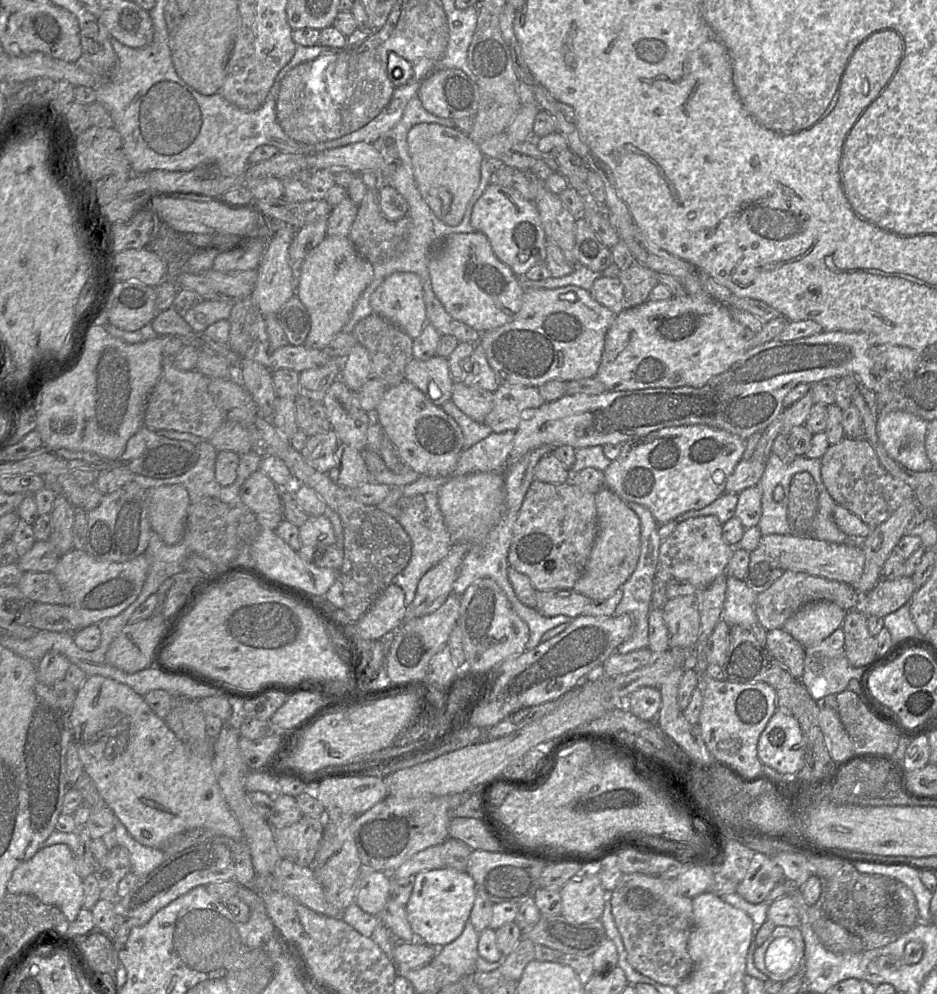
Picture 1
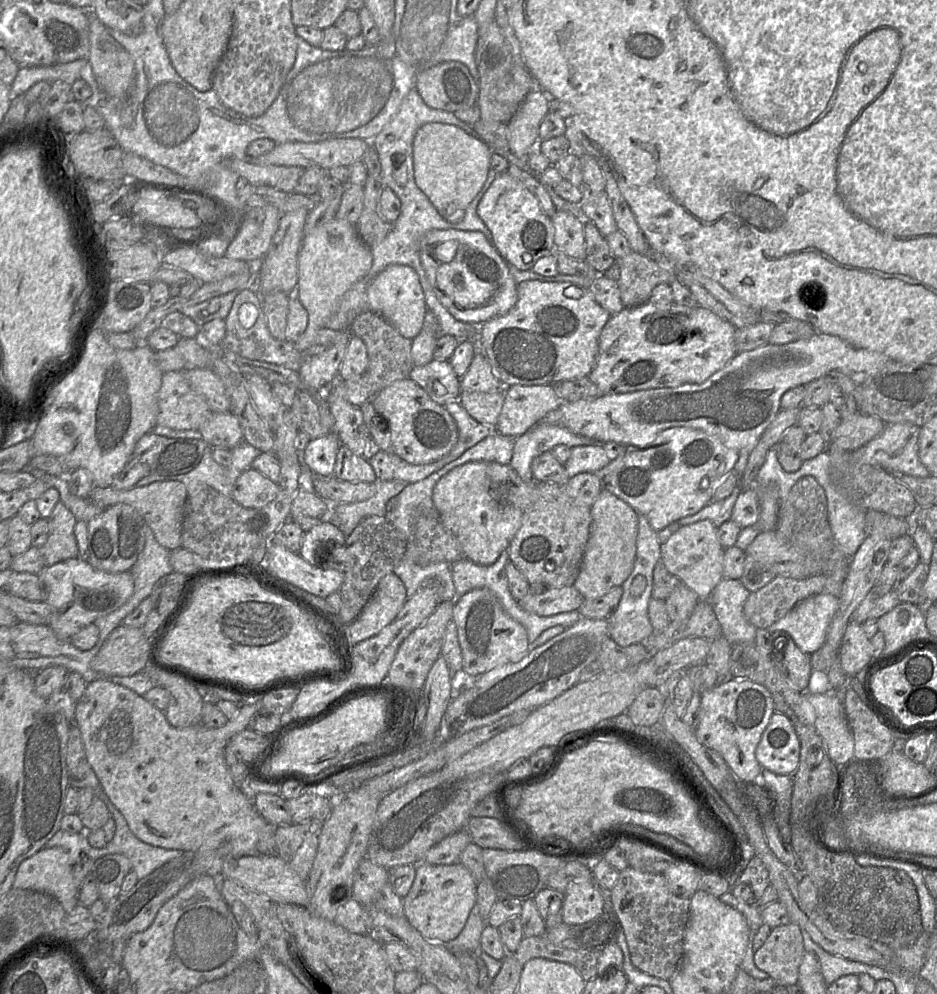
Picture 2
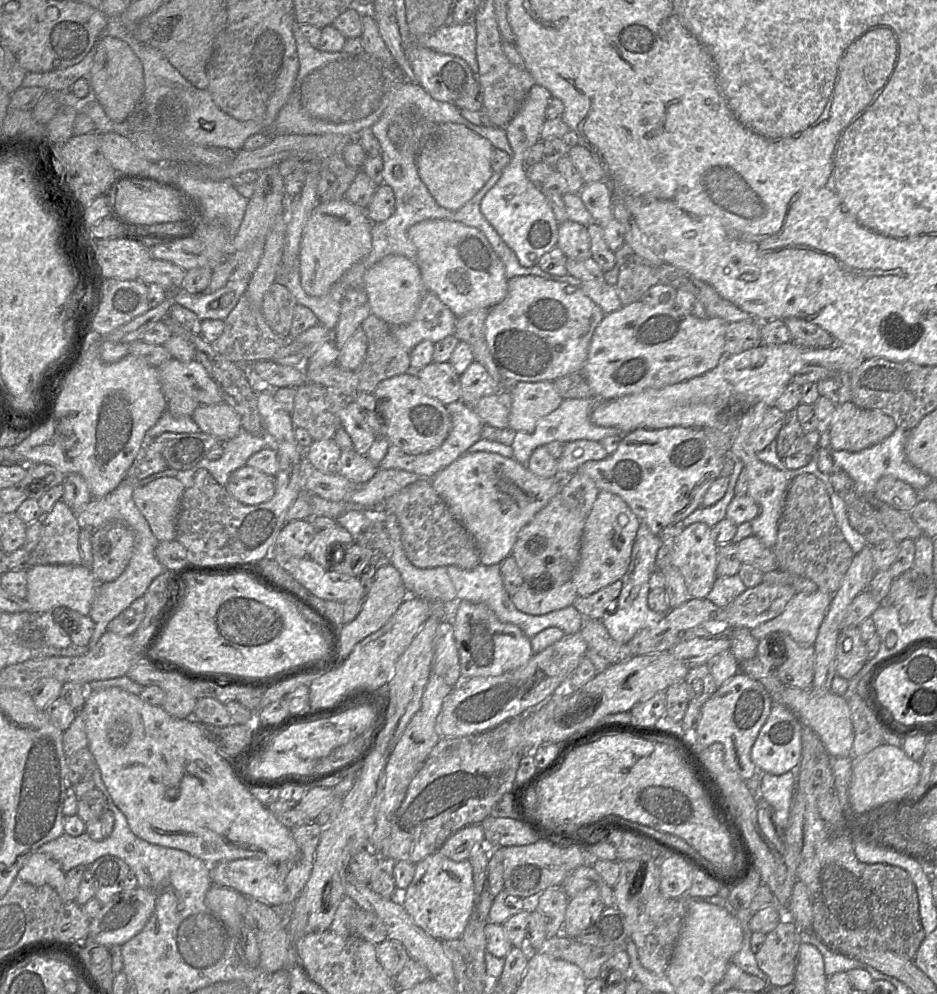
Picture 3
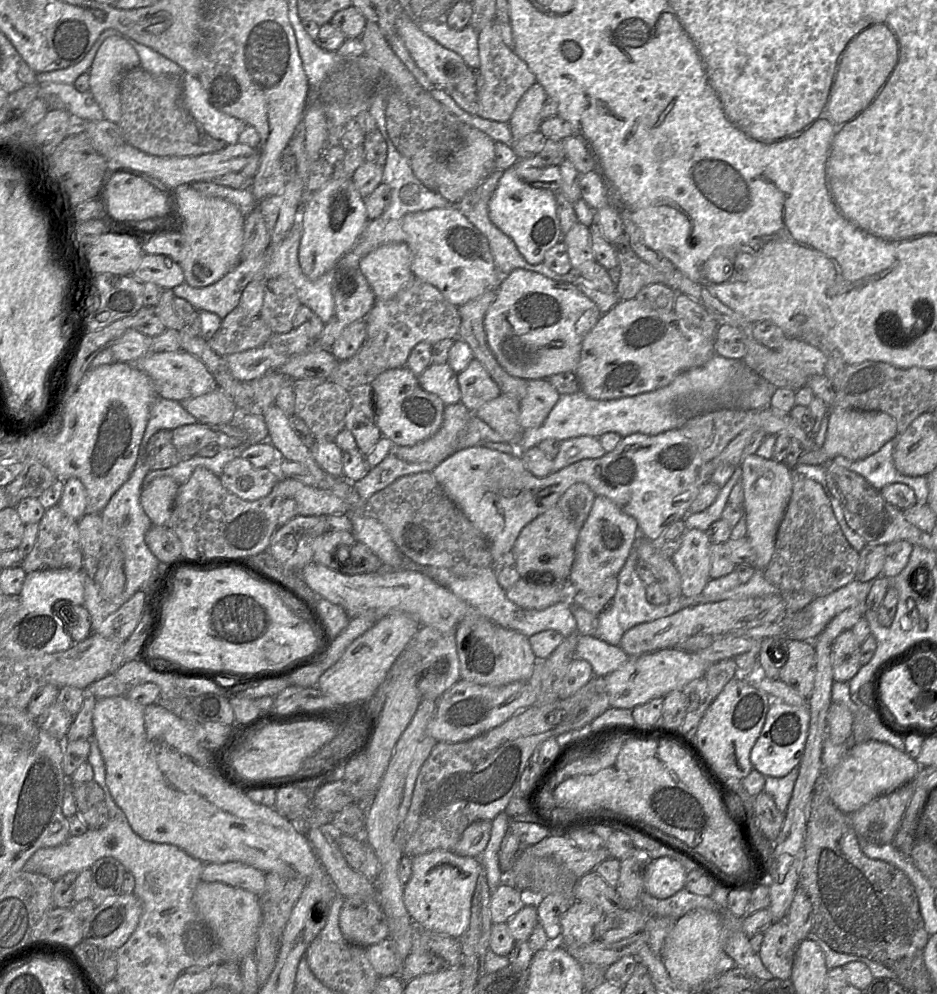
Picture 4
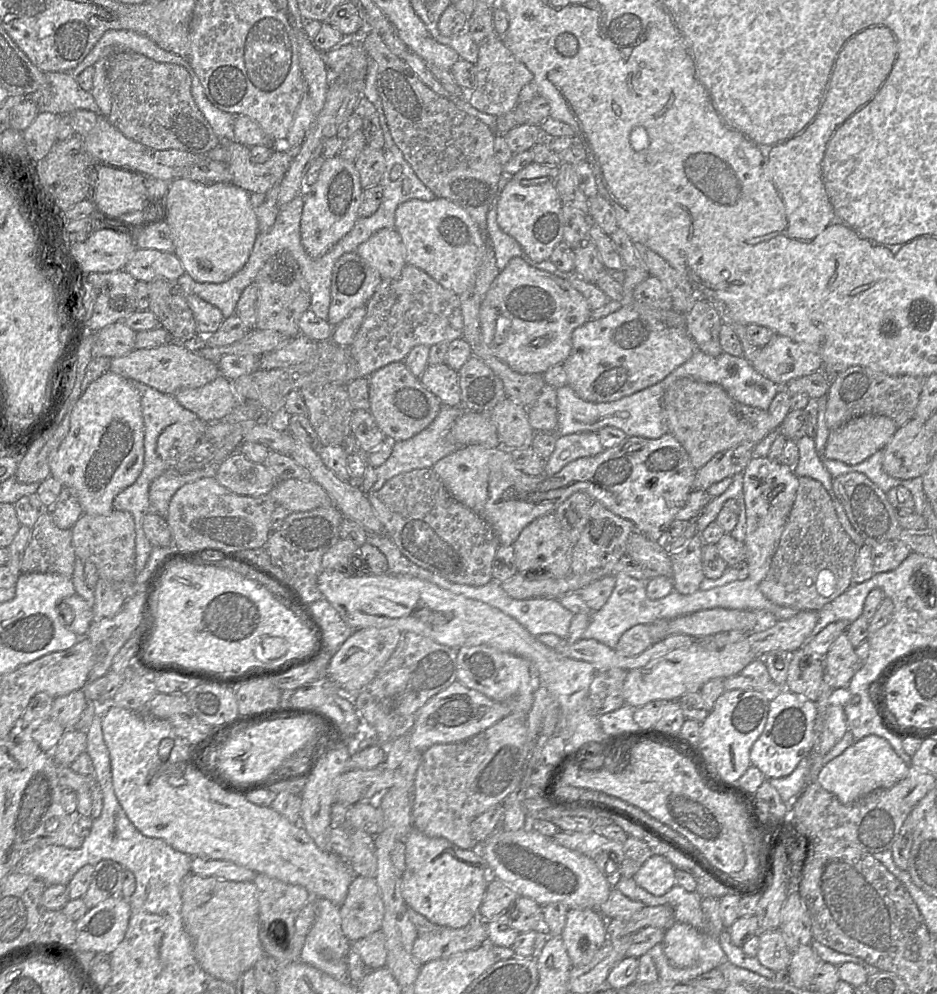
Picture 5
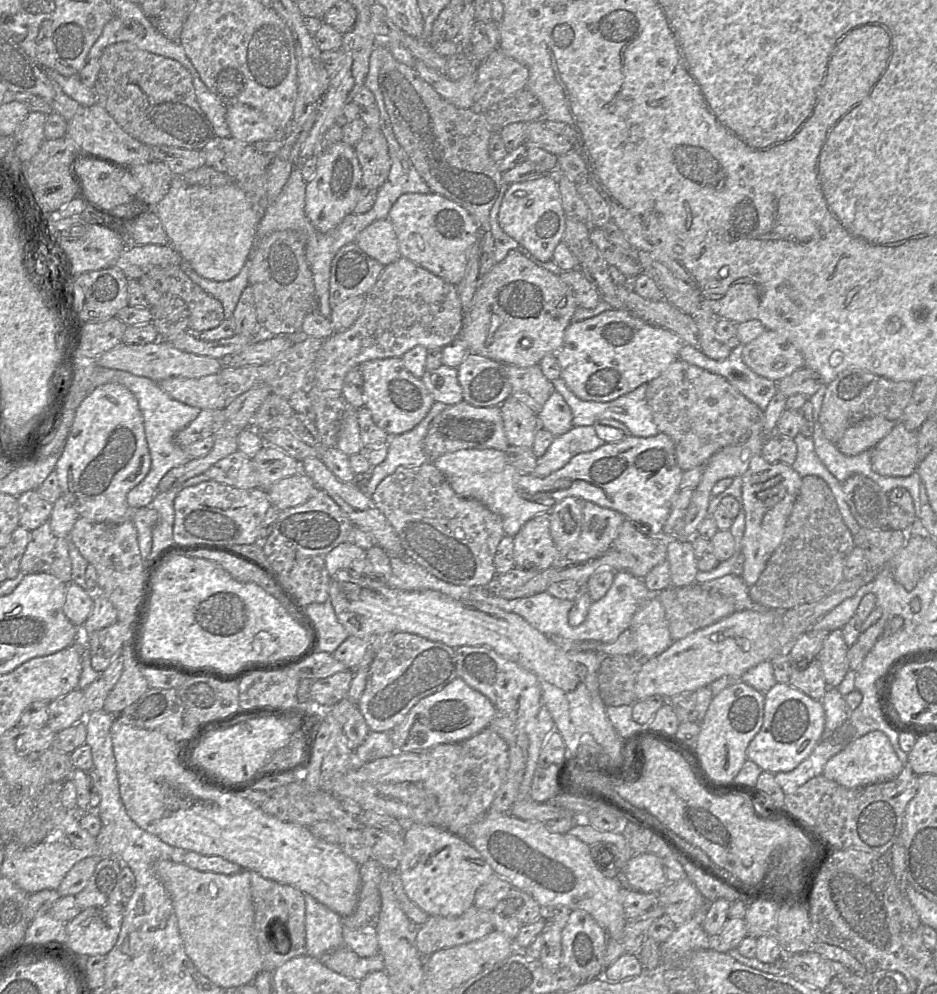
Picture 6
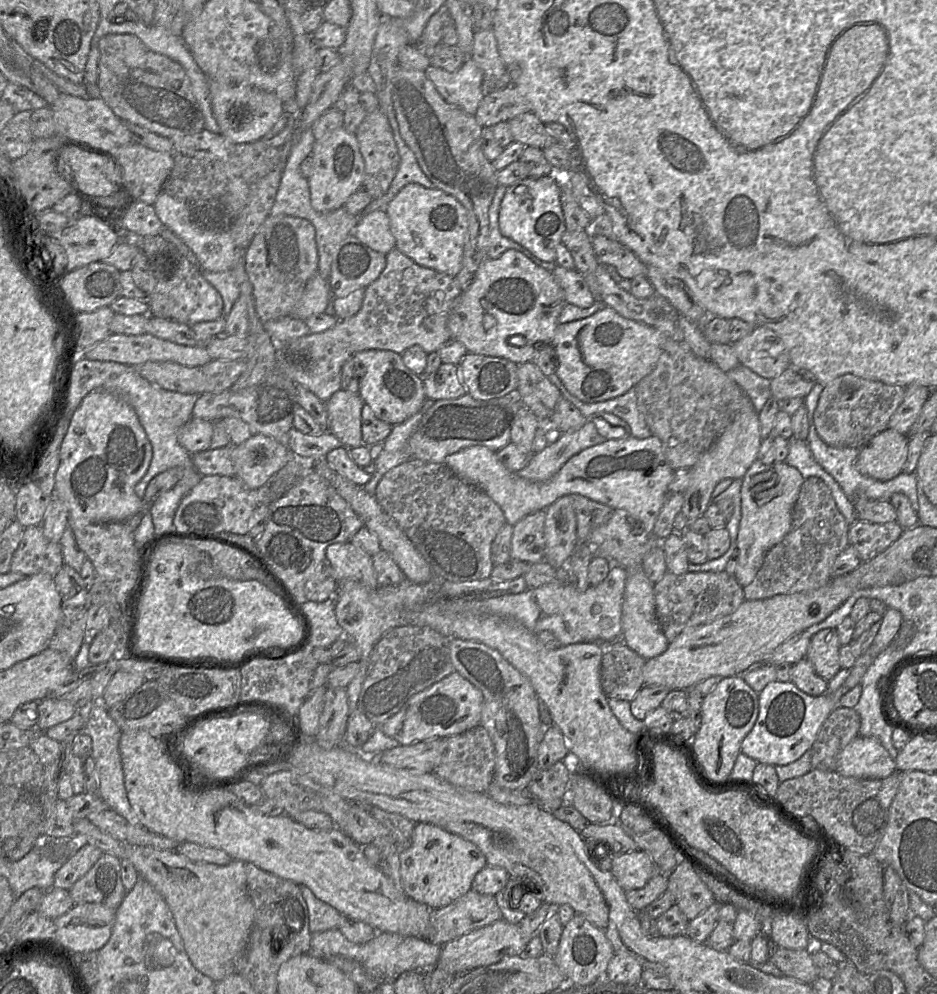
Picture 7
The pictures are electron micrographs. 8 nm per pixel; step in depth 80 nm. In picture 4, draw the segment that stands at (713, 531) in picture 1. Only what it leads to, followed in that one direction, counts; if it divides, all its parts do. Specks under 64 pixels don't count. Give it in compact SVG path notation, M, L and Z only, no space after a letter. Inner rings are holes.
M686 530L682 544L671 560L681 577L682 595L692 597L702 594L710 578L711 543L704 531Z

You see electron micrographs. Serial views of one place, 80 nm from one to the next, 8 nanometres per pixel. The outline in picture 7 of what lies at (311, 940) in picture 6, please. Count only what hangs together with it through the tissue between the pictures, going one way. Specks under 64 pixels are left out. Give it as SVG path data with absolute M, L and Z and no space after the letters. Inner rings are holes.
M299 885L308 907L310 932L318 933L339 929L340 913L329 904L319 900L305 885Z

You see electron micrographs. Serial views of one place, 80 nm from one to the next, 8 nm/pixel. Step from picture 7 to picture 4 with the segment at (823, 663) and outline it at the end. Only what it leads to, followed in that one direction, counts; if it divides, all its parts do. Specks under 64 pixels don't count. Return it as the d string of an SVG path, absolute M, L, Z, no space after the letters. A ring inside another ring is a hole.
M853 631L842 632L831 645L831 664L833 679L838 682L849 682L861 667L860 645Z

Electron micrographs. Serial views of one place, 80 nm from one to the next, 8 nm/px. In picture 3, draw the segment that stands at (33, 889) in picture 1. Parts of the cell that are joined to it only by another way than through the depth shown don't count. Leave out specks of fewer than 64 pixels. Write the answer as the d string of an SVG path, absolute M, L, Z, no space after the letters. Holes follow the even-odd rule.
M35 852L19 870L16 878L33 885L49 885L60 896L66 884L66 873L45 853Z

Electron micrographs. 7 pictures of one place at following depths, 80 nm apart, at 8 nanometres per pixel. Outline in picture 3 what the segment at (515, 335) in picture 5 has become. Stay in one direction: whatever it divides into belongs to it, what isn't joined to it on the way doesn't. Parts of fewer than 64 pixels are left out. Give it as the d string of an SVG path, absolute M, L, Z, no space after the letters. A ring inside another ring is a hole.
M535 275L515 276L508 279L505 298L489 309L484 334L506 386L520 382L553 382L568 374L581 373L593 333L604 316L602 309L580 287Z

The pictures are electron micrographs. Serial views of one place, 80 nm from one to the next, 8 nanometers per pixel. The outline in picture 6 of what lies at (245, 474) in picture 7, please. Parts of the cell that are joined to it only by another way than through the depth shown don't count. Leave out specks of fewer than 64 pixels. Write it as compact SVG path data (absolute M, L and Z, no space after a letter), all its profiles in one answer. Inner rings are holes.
M265 443L251 461L257 474L258 488L263 490L267 490L280 479L304 473L301 460Z

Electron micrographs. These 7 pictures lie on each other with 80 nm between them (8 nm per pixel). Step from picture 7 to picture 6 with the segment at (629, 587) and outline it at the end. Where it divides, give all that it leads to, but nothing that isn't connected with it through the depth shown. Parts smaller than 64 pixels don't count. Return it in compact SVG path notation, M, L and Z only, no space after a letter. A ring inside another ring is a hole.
M658 598L647 601L637 610L630 628L635 638L636 654L643 660L661 654L673 642L665 610Z

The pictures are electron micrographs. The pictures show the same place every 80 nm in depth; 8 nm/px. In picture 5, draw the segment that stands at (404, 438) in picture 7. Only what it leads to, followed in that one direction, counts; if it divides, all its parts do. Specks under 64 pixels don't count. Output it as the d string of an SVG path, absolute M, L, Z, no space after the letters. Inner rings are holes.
M441 405L438 415L428 427L407 440L393 442L392 452L388 459L380 466L373 468L376 481L372 485L369 493L379 490L387 480L400 473L415 469L432 468L440 459L460 449L460 445L454 445L446 440L446 434L449 432L454 421L464 411L466 409L462 405L458 407Z

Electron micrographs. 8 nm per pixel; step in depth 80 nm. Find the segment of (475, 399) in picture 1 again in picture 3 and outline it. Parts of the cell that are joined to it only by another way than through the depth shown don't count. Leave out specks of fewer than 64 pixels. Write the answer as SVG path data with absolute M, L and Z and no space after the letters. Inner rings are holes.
M504 383L502 390L496 394L482 397L472 406L472 409L485 424L505 429L508 428L511 405L511 395Z

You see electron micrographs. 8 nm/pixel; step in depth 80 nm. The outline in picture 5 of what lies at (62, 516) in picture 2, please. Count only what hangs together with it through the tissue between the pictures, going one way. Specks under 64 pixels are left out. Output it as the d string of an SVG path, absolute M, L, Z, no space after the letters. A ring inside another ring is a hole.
M49 510L32 528L21 572L57 573L72 578L75 559L71 530L58 528Z

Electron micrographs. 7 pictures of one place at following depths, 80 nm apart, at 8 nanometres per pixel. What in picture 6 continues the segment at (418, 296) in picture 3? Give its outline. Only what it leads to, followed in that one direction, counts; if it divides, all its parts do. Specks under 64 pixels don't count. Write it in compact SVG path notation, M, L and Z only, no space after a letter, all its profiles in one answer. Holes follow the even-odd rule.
M388 218L372 222L358 234L355 242L384 267L401 256L395 230Z

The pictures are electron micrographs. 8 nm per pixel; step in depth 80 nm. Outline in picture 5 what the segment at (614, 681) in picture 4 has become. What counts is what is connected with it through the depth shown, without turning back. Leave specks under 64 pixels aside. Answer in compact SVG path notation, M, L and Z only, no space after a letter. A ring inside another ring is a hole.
M747 636L720 650L708 650L697 646L677 648L652 659L643 667L629 670L623 684L623 698L625 704L632 708L641 707L654 700L678 700L684 694L699 691L713 678L727 678L740 674L755 658Z

